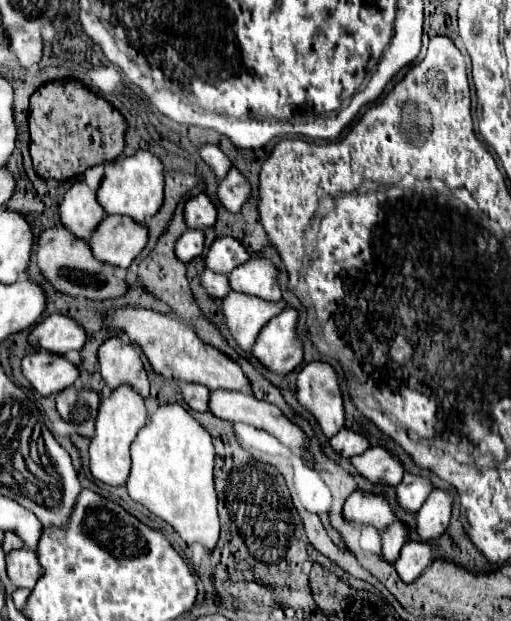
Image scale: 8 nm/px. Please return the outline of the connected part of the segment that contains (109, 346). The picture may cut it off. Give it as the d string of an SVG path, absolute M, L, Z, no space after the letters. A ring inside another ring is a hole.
M117 336L107 338L99 348L99 370L111 390L123 382L129 382L145 398L149 396L149 378L135 344L123 342Z

